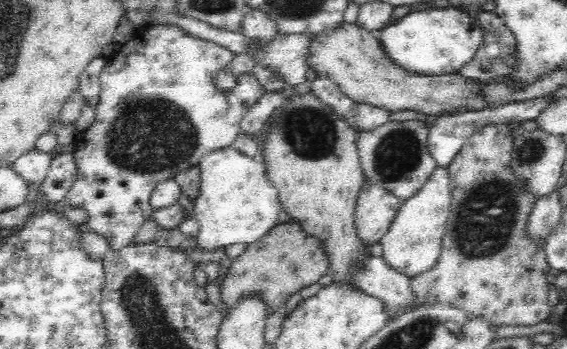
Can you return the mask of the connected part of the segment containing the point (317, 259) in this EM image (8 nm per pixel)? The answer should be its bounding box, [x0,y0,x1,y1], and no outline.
[220,219,331,312]

